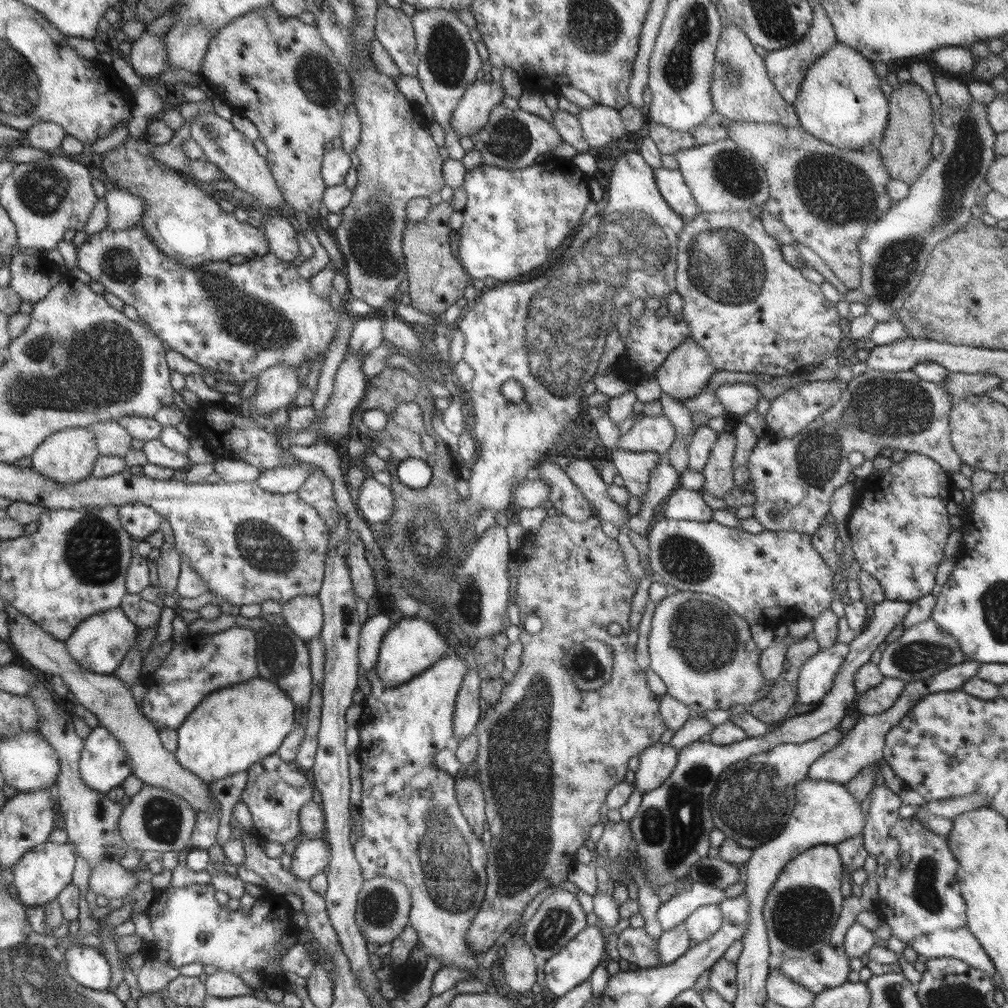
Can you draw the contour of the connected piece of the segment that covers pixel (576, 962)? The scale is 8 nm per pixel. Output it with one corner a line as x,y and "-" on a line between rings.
597,925
589,926
581,930
576,937
568,942
565,948
554,954
554,957
545,962
544,971
546,976
546,988
554,993
554,997
566,995
570,990
576,988
580,983
588,981
594,969
596,969
602,957
604,957
606,939
602,935
600,927

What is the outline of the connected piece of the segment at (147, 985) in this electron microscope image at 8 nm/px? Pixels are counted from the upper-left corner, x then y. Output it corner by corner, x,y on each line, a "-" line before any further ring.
147,958
137,974
141,998
148,996
149,993
164,992
170,982
181,976
178,969
164,964
157,958

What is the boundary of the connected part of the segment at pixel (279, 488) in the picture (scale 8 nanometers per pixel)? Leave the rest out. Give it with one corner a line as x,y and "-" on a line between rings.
297,461
290,467
278,467
261,472
257,479
260,489
273,494
289,494
300,490
310,476
310,472
316,470
314,464

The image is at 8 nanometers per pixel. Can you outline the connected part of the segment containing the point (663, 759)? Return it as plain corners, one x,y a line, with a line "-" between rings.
652,744
639,754
639,767
633,783
642,794
658,788
676,768
679,750
670,744

